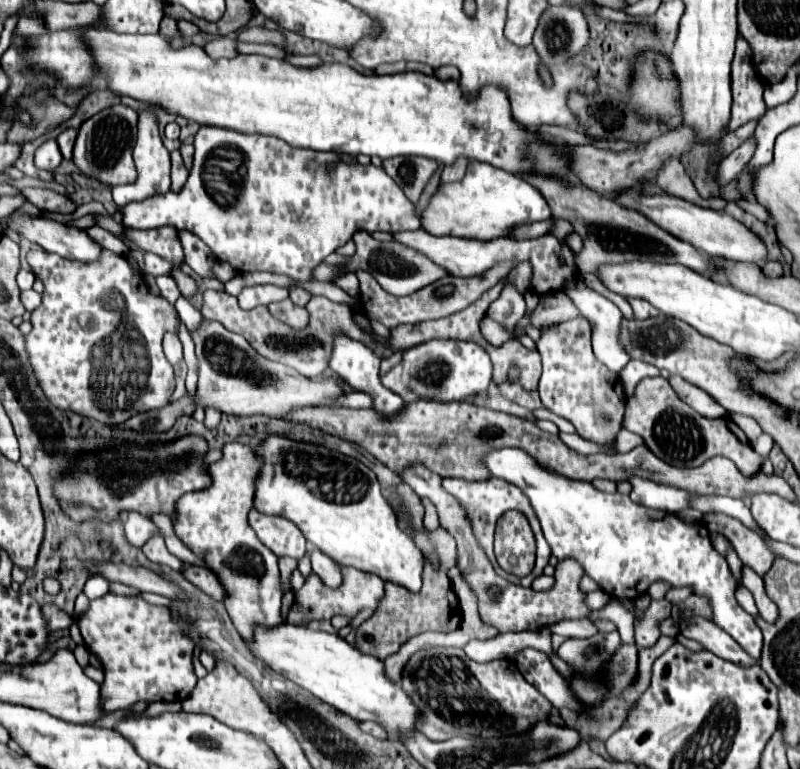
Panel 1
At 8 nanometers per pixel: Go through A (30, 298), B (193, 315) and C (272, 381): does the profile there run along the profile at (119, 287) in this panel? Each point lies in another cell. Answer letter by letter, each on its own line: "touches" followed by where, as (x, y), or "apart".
A: touches (39, 304)
B: touches (177, 312)
C: touches (165, 405)

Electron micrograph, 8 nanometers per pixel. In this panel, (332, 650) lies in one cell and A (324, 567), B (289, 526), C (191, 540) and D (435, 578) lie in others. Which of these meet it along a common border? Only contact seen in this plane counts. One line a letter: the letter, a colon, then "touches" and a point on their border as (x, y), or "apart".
A: apart
B: apart
C: touches (261, 624)
D: touches (368, 654)

